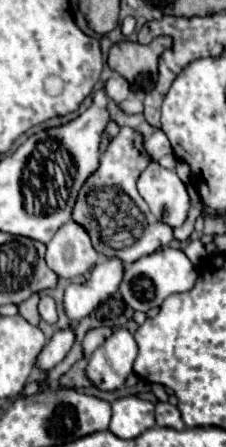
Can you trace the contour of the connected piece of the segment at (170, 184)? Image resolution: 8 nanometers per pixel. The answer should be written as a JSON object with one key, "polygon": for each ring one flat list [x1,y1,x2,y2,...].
{"polygon":[[150,162,138,178,138,192,158,220,172,228,184,222,190,196,176,170,168,170,156,162]]}

